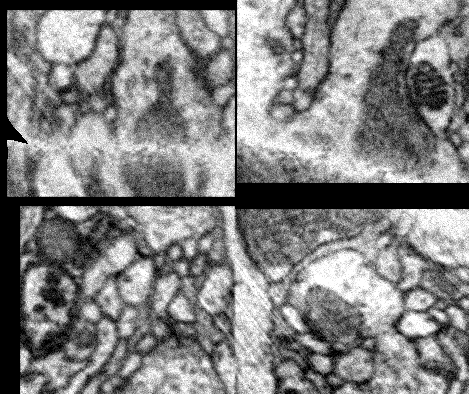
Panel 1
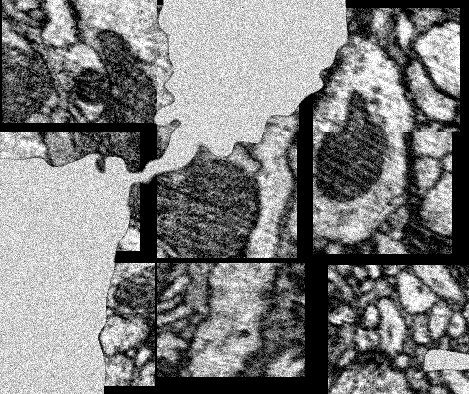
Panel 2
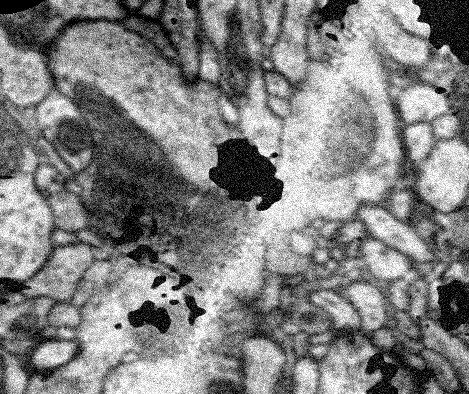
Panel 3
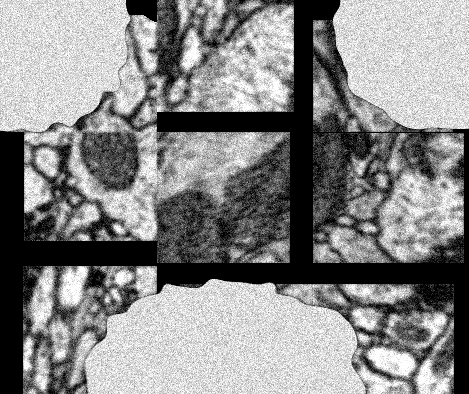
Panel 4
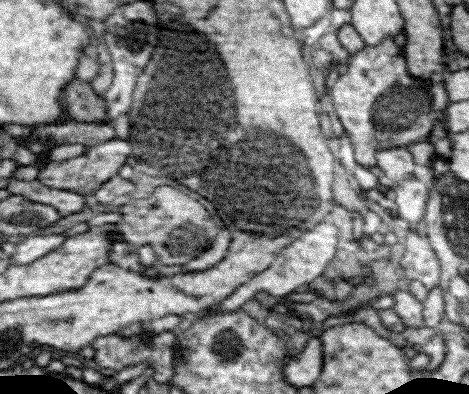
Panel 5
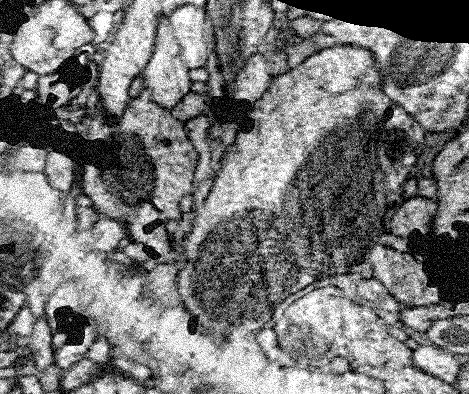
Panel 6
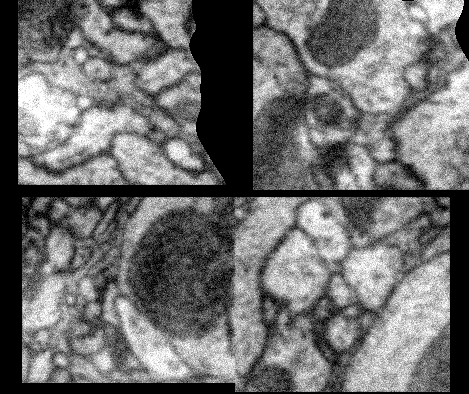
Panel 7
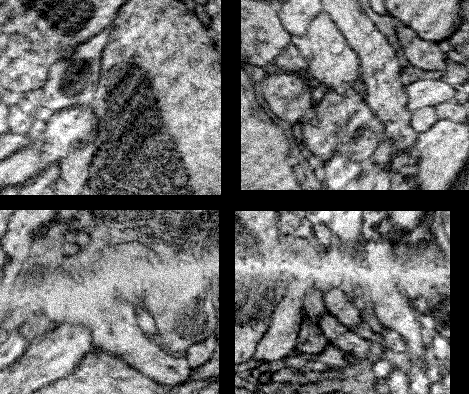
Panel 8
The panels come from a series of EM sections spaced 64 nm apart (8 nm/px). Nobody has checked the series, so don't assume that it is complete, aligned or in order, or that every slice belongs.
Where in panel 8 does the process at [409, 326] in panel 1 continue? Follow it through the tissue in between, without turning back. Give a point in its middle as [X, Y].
[0, 358]

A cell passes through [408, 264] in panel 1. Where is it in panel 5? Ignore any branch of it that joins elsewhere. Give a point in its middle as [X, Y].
[220, 108]

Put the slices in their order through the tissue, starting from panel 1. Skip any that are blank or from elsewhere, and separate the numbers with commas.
1, 2, 3, 4, 6, 5, 7, 8

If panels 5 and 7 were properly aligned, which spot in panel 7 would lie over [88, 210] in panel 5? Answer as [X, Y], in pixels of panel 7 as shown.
[121, 94]

